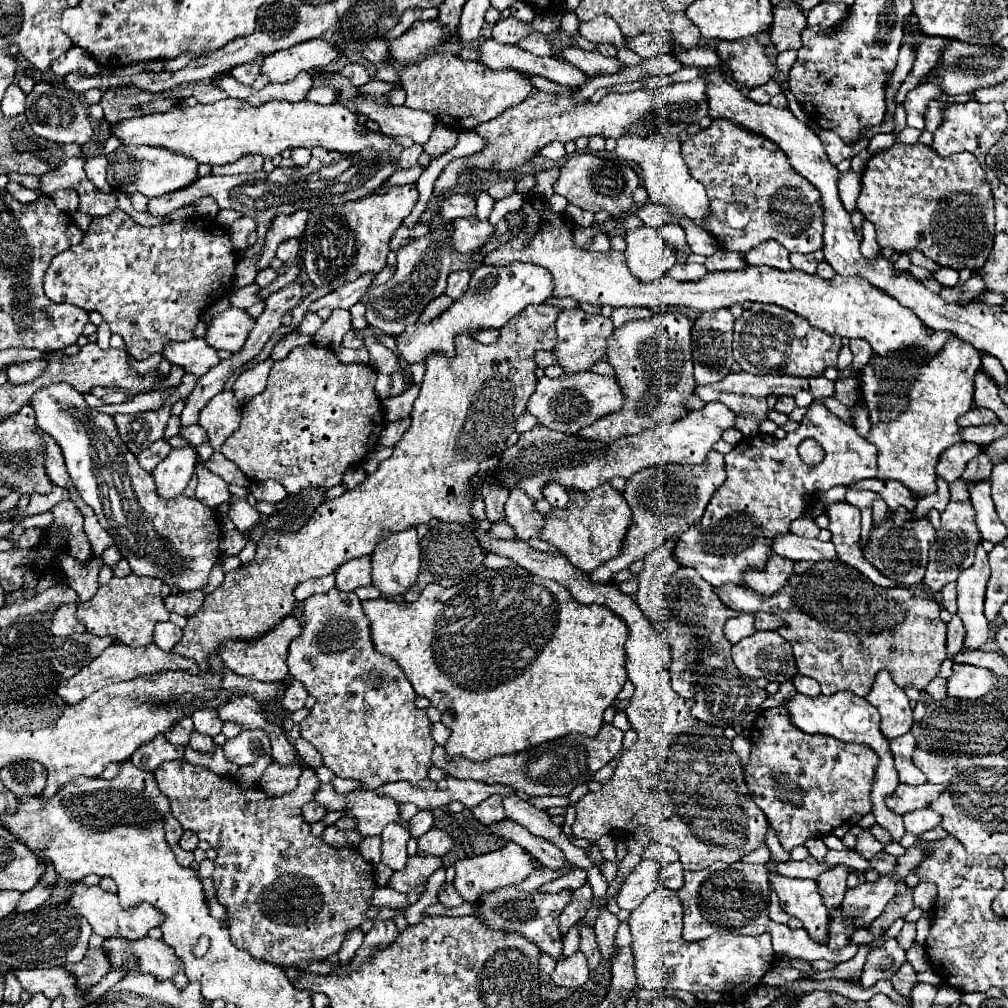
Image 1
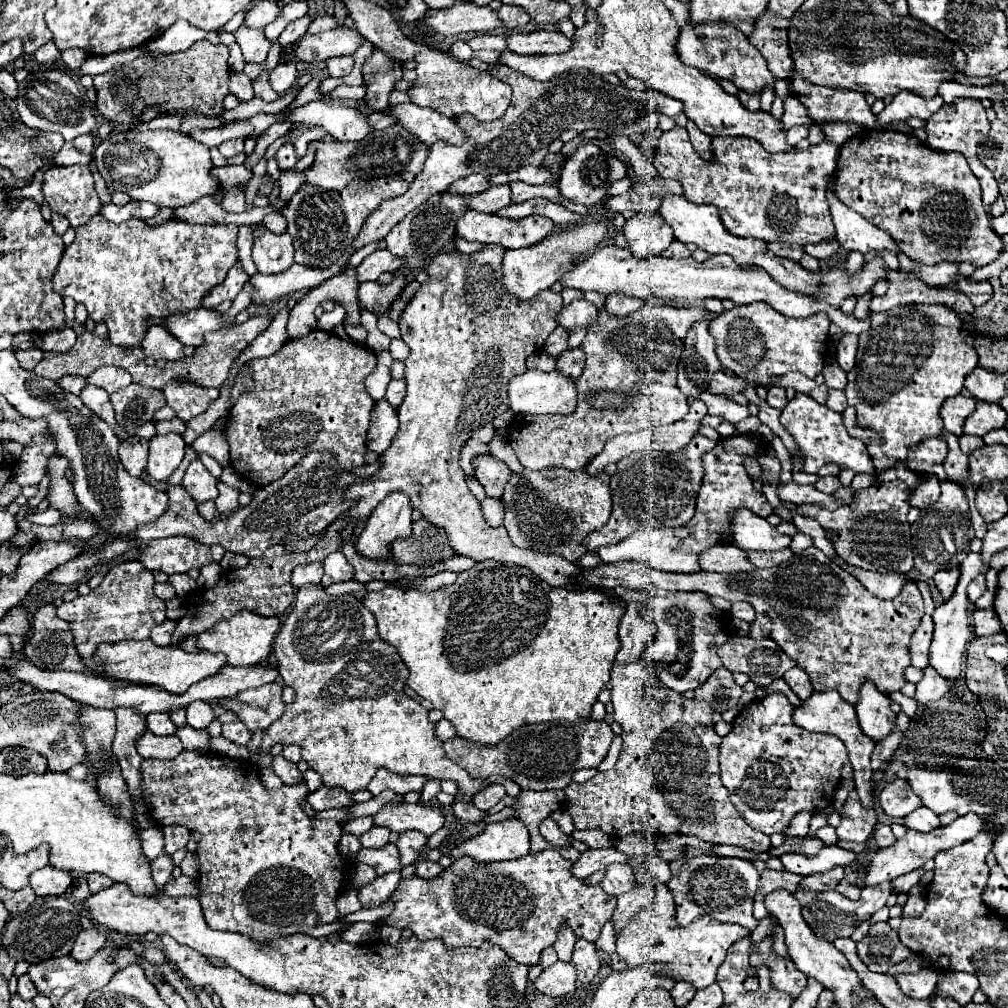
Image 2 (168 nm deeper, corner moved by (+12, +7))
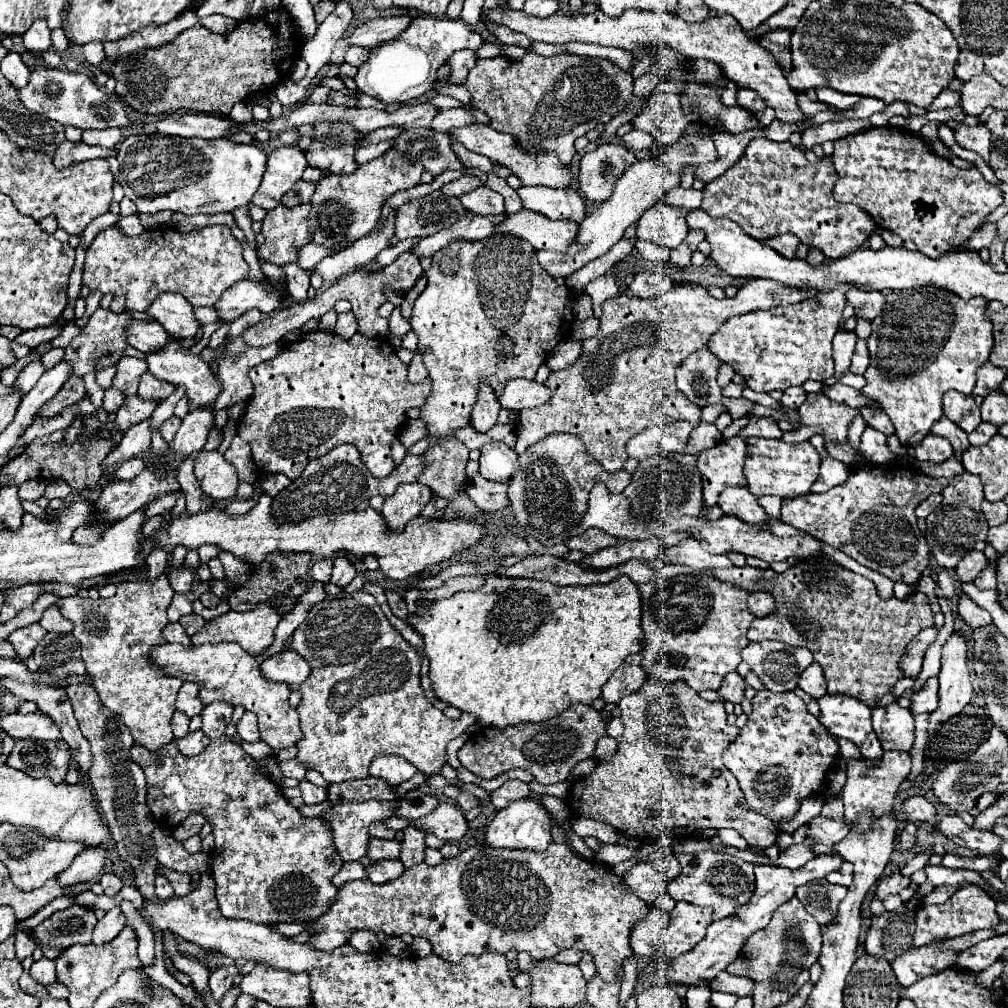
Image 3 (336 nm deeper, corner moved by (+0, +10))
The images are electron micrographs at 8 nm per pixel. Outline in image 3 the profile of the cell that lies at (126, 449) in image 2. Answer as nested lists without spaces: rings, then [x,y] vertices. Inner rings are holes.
[[[133,457],[133,459],[121,463],[121,465],[115,469],[113,475],[111,475],[111,479],[133,479],[133,477],[137,477],[137,475],[143,471],[145,463],[147,463],[147,461],[145,461],[143,457]]]

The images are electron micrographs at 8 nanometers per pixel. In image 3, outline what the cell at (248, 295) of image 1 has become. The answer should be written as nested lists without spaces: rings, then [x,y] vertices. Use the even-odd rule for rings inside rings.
[[[199,307],[194,309],[196,319],[203,325],[220,321],[217,311],[213,307]]]

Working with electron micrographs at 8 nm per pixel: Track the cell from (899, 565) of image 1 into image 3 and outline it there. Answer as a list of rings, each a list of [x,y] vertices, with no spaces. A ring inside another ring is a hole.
[[[867,463],[853,465],[849,469],[849,479],[845,483],[841,483],[821,495],[809,493],[809,495],[793,497],[793,499],[783,499],[781,521],[843,551],[845,555],[853,557],[857,563],[887,575],[891,581],[903,581],[907,585],[913,585],[919,581],[921,573],[929,565],[929,547],[917,527],[915,507],[921,501],[925,501],[929,495],[941,493],[947,485],[949,485],[949,479],[945,479],[945,477],[927,477],[921,471],[913,471],[913,469],[867,467]]]

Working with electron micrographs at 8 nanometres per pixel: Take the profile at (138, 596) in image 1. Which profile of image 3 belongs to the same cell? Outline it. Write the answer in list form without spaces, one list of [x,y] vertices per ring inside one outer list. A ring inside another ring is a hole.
[[[161,575],[153,585],[147,581],[125,581],[119,583],[117,593],[111,599],[83,599],[63,597],[55,605],[61,615],[75,623],[73,635],[81,643],[81,661],[87,667],[87,675],[101,703],[117,713],[129,727],[133,741],[157,751],[171,743],[171,717],[175,713],[177,691],[183,685],[181,679],[165,675],[147,655],[149,649],[165,643],[163,629],[167,621],[167,607],[171,603],[173,589],[165,575]]]

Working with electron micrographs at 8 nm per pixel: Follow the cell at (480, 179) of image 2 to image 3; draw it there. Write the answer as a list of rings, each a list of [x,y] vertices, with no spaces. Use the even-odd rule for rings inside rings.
[[[463,175],[463,177],[459,177],[459,179],[455,179],[455,181],[447,183],[447,185],[443,185],[441,191],[443,191],[445,195],[459,197],[459,195],[463,195],[463,193],[469,193],[469,191],[477,189],[477,187],[481,187],[481,181],[479,181],[475,175]]]

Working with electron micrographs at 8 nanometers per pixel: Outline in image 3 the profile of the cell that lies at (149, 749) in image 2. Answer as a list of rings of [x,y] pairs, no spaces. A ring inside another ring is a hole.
[[[195,731],[195,733],[189,733],[183,739],[177,739],[175,743],[177,743],[177,749],[183,755],[199,755],[209,745],[209,741],[211,739],[203,731]]]

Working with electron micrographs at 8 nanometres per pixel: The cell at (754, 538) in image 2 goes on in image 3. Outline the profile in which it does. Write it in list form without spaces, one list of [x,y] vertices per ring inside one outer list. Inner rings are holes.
[[[727,487],[719,495],[717,505],[723,509],[723,513],[737,515],[739,519],[751,525],[763,525],[767,517],[763,507],[759,507],[757,497],[751,495],[745,487]]]

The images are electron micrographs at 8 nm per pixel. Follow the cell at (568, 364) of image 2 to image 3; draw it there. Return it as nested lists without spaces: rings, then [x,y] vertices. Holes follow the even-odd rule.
[[[565,339],[565,341],[561,341],[561,343],[555,347],[555,351],[551,351],[551,355],[547,357],[545,363],[547,363],[547,367],[549,367],[551,371],[565,369],[565,367],[573,365],[573,363],[579,359],[581,349],[583,349],[581,341],[577,341],[577,339]]]

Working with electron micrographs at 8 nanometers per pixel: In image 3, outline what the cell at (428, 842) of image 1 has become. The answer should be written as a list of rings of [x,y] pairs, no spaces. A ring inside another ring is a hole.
[[[409,825],[403,831],[403,841],[401,841],[401,863],[405,867],[413,867],[417,863],[421,863],[425,857],[425,835],[423,831],[419,831],[417,827]]]

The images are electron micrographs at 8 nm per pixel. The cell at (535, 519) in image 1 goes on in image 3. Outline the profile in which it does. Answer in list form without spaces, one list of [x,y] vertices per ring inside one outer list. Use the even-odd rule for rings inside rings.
[[[491,441],[491,443],[485,443],[481,447],[481,457],[479,457],[479,473],[485,477],[485,479],[491,479],[491,481],[499,481],[499,483],[507,483],[513,473],[517,471],[519,467],[519,461],[517,461],[517,453],[507,447],[505,443],[497,443],[497,441]]]

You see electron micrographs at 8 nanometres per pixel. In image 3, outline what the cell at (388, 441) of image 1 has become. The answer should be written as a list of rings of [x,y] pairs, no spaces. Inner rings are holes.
[[[417,351],[415,357],[413,357],[411,363],[409,363],[409,381],[411,381],[411,383],[419,383],[419,381],[423,381],[425,377],[427,377],[427,371],[425,371],[421,353]]]

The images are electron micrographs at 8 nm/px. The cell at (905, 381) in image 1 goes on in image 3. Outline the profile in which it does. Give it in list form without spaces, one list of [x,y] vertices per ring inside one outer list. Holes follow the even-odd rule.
[[[913,287],[909,291],[891,291],[885,297],[885,305],[879,317],[873,319],[873,333],[867,339],[867,347],[871,353],[871,365],[865,371],[867,385],[861,393],[881,405],[881,409],[891,417],[895,425],[895,433],[903,445],[919,443],[933,423],[941,419],[941,397],[947,391],[971,393],[975,387],[975,371],[981,367],[991,353],[993,347],[993,327],[989,317],[985,315],[987,299],[973,297],[963,301],[951,291],[941,287]]]

